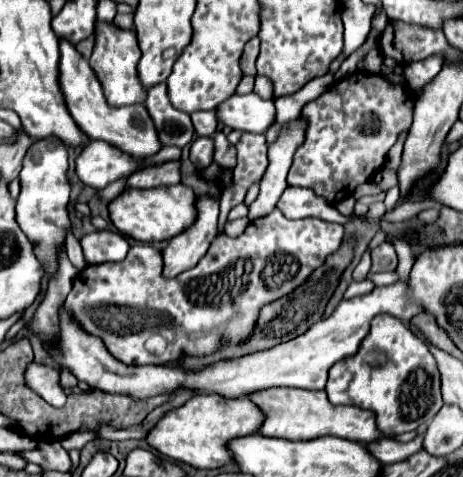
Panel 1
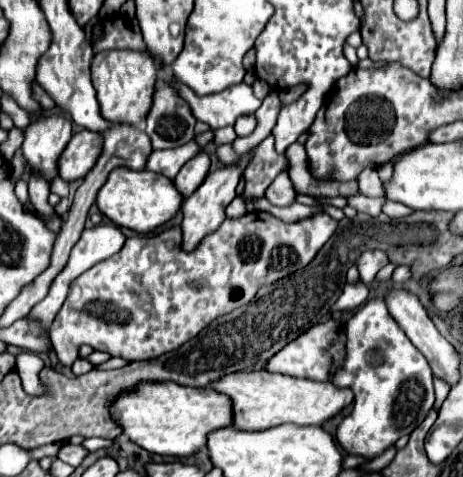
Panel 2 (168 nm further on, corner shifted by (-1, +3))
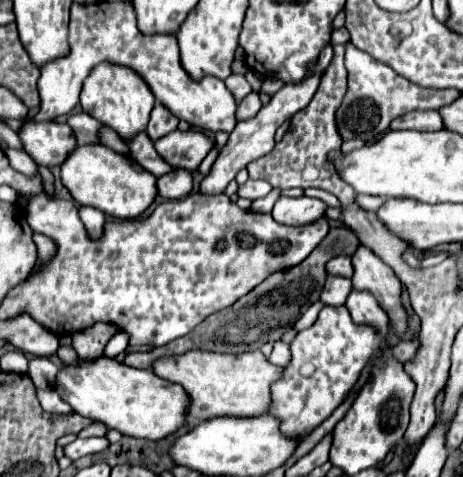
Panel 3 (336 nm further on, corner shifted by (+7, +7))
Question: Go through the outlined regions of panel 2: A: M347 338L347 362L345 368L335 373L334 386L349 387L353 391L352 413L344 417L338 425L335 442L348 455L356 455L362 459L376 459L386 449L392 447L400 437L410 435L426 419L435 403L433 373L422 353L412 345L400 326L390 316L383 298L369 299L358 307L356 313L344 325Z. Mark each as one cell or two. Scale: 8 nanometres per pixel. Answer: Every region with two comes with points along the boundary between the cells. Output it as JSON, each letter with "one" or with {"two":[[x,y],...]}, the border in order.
{"A":"one"}

